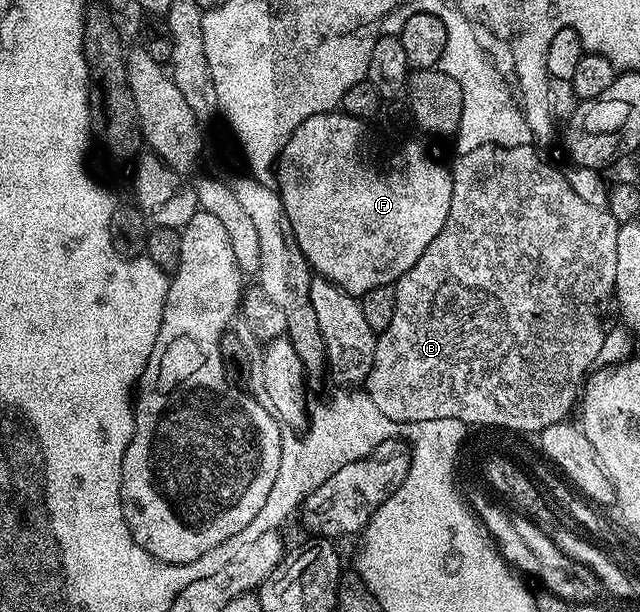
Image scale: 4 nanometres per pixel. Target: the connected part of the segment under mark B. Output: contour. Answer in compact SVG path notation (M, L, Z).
M484 145L483 147L473 147L473 151L465 151L458 154L454 158L456 160L455 165L452 164L450 166L451 178L453 179L453 203L449 207L449 219L445 219L445 227L441 227L437 239L433 239L433 243L429 243L429 247L425 247L421 259L417 259L417 263L413 263L413 267L409 267L409 271L405 271L405 275L395 282L393 286L395 291L393 323L389 323L389 327L385 327L376 336L373 365L365 382L365 392L368 397L373 399L373 403L377 403L377 408L381 410L381 415L389 415L389 419L398 421L400 426L406 427L412 423L432 421L433 419L457 419L462 425L468 427L474 427L474 425L492 425L495 429L512 429L515 433L537 435L545 427L553 427L553 423L568 420L572 416L570 414L571 408L574 405L576 408L577 402L581 397L581 390L584 388L589 374L596 368L605 336L603 321L599 318L599 304L606 299L607 293L609 297L609 295L615 292L615 280L617 279L617 231L619 230L620 223L607 209L598 209L589 203L585 203L585 199L581 199L581 195L577 195L577 191L573 191L573 187L569 187L566 172L562 168L560 170L554 169L545 158L538 157L535 153L538 152L532 147Z

